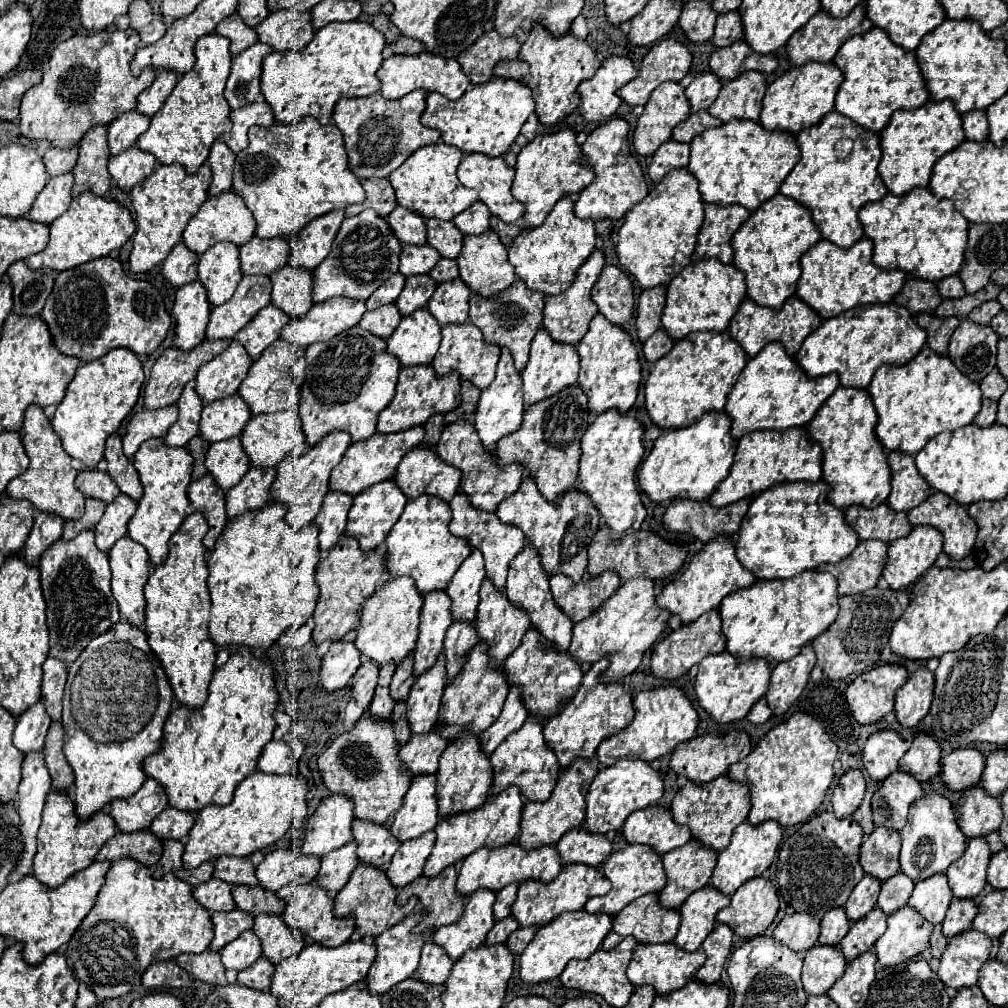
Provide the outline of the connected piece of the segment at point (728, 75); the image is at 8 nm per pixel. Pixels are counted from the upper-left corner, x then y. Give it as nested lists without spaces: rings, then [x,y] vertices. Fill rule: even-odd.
[[[736,41],[730,47],[716,49],[710,55],[710,71],[720,79],[736,79],[744,71],[760,71],[772,73],[778,67],[778,59],[774,55],[756,55],[744,41]]]

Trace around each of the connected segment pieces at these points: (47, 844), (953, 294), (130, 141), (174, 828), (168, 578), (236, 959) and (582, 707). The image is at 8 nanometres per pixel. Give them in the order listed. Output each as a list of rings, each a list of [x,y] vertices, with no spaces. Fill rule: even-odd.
[[[52,791],[42,811],[42,823],[38,829],[38,853],[34,857],[32,875],[36,875],[36,879],[50,889],[60,887],[68,877],[72,877],[80,869],[86,869],[94,861],[102,845],[114,835],[116,835],[116,825],[108,819],[108,813],[98,811],[98,815],[92,815],[88,821],[80,821],[74,815],[70,797],[56,795],[56,791]]]
[[[952,275],[948,279],[942,279],[940,283],[936,283],[938,287],[938,293],[942,299],[960,299],[966,295],[964,291],[964,285],[960,283],[960,277],[958,275]]]
[[[132,111],[120,119],[116,119],[116,123],[112,123],[112,127],[108,127],[108,149],[110,155],[120,155],[126,149],[130,149],[138,137],[142,133],[146,133],[150,125],[150,119],[140,115],[138,111]]]
[[[172,807],[164,809],[154,823],[150,825],[150,831],[160,837],[160,839],[184,839],[188,835],[188,831],[192,829],[194,823],[194,815],[188,811],[176,811]]]
[[[192,513],[184,519],[180,529],[170,539],[170,553],[164,565],[156,567],[148,577],[144,587],[146,597],[146,621],[144,631],[148,635],[148,645],[158,657],[174,697],[180,705],[188,709],[198,709],[204,705],[208,695],[208,685],[214,675],[216,649],[208,643],[208,619],[210,619],[210,595],[208,595],[208,567],[206,549],[202,539],[208,525],[200,515]]]
[[[244,931],[238,939],[220,949],[220,959],[226,969],[246,969],[260,957],[260,939],[252,931]]]
[[[608,661],[594,663],[588,673],[584,673],[582,683],[574,697],[560,709],[556,719],[550,719],[544,725],[544,739],[548,747],[556,753],[560,769],[568,769],[574,759],[592,759],[596,755],[598,745],[608,739],[610,735],[616,735],[622,731],[622,727],[628,727],[632,721],[632,697],[624,691],[622,683],[614,685],[604,685],[598,683],[602,671],[608,667]]]

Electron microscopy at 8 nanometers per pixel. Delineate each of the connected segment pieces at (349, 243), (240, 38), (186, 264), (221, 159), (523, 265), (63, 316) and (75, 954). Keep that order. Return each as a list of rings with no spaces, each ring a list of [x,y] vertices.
[[[362,211],[356,217],[342,221],[342,227],[332,243],[328,257],[312,271],[314,289],[312,301],[322,303],[330,297],[348,297],[366,301],[390,275],[398,271],[402,243],[392,235],[392,229],[374,211]]]
[[[236,13],[228,15],[226,19],[222,19],[222,21],[216,25],[214,33],[218,33],[218,35],[230,39],[230,53],[232,53],[232,55],[242,53],[244,49],[248,49],[248,47],[252,47],[252,45],[256,43],[256,35],[254,35],[256,31],[250,29],[250,27],[240,19],[240,15],[236,15]]]
[[[178,243],[172,253],[162,263],[162,275],[174,287],[182,287],[186,283],[196,281],[198,275],[198,255],[188,251],[184,243]]]
[[[216,141],[210,149],[208,163],[212,169],[212,185],[208,189],[208,195],[220,195],[224,191],[230,191],[232,187],[232,169],[234,169],[234,153],[228,151],[224,141]]]
[[[564,197],[556,203],[550,215],[538,229],[522,231],[512,247],[508,249],[508,259],[516,267],[518,277],[532,291],[540,291],[544,295],[558,295],[572,285],[578,267],[592,255],[596,245],[594,221],[576,219],[574,203],[570,197]]]
[[[100,257],[96,261],[88,261],[84,265],[58,273],[54,289],[42,309],[42,317],[48,325],[54,347],[62,355],[76,357],[80,361],[94,361],[116,347],[126,347],[136,355],[150,355],[164,341],[170,327],[170,315],[162,303],[160,291],[156,291],[146,281],[128,277],[122,271],[120,261],[112,257]]]
[[[120,859],[110,865],[106,881],[98,893],[96,905],[82,919],[74,937],[66,945],[66,961],[72,967],[78,983],[84,983],[98,1001],[122,997],[132,991],[140,981],[142,973],[156,961],[170,961],[182,953],[204,953],[212,941],[212,921],[208,911],[192,897],[192,887],[176,879],[174,875],[164,875],[164,879],[154,879],[146,867],[132,863],[130,859]]]

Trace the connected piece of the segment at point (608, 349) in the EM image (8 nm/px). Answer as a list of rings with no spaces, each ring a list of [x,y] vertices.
[[[596,315],[584,339],[576,345],[576,351],[580,357],[578,385],[588,395],[588,411],[598,415],[608,409],[618,409],[624,415],[634,405],[640,385],[640,363],[630,335],[624,329],[604,321],[602,315]]]

